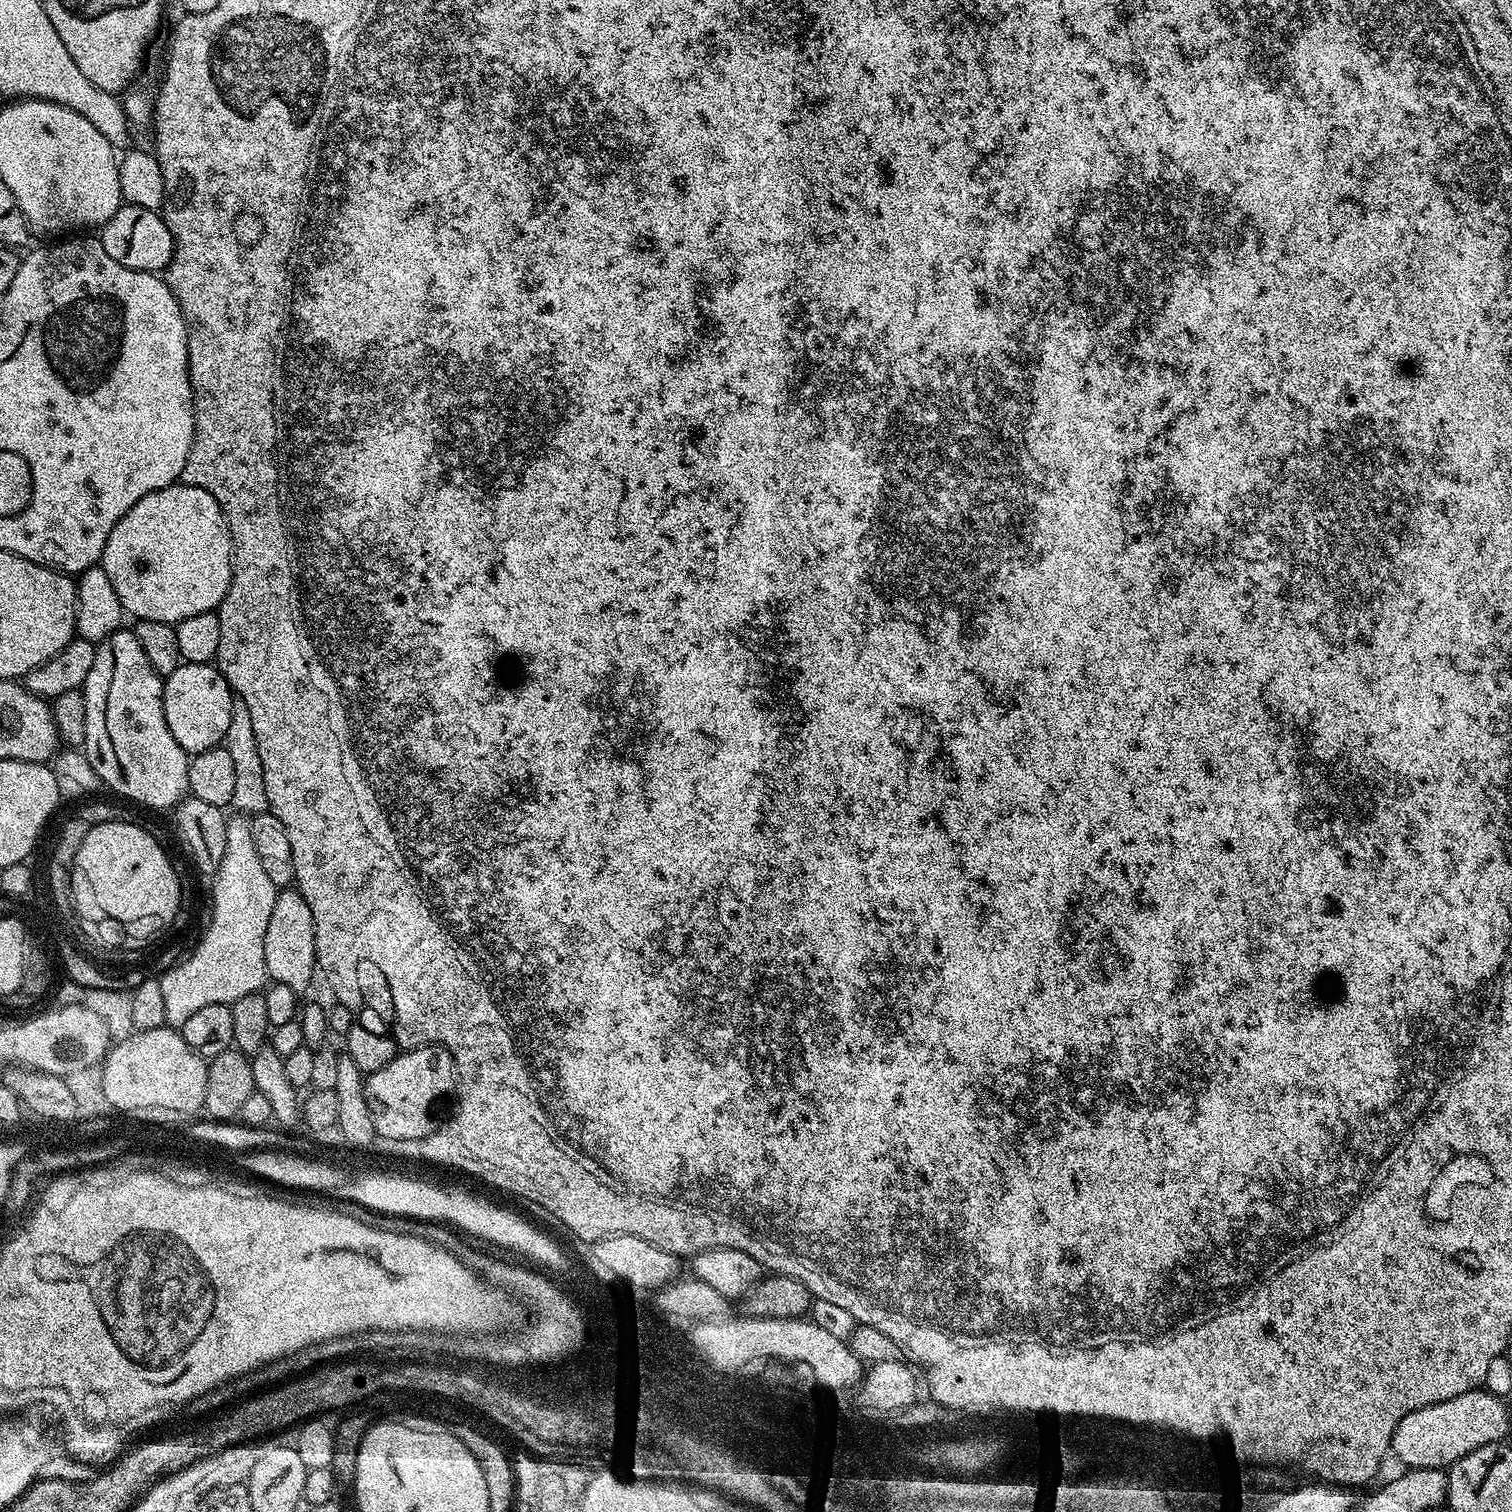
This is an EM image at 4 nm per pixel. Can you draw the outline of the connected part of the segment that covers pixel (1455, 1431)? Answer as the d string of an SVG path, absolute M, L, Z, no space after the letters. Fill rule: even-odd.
M1484 1388L1467 1391L1446 1402L1411 1411L1402 1418L1391 1438L1391 1453L1406 1468L1447 1469L1484 1445L1501 1443L1510 1428L1506 1402Z

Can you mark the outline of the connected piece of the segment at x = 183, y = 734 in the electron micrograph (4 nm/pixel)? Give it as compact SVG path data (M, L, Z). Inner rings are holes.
M180 663L164 680L164 713L166 726L174 734L174 742L189 754L205 752L223 745L226 729L230 726L234 693L226 678L211 664Z

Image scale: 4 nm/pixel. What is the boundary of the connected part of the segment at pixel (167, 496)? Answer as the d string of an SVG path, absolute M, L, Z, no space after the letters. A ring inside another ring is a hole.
M177 482L162 490L154 490L150 494L146 494L146 498L138 498L138 502L134 502L134 506L130 506L130 510L126 510L126 514L122 514L120 521L110 530L110 538L106 538L106 546L104 553L100 556L99 567L106 570L106 578L110 578L110 586L114 586L114 594L118 594L120 605L129 617L150 622L166 622L175 626L181 624L186 618L194 618L194 614L216 612L222 598L226 598L226 590L232 584L232 569L234 567L232 536L228 532L228 523L218 502L214 502L210 493L198 486Z

